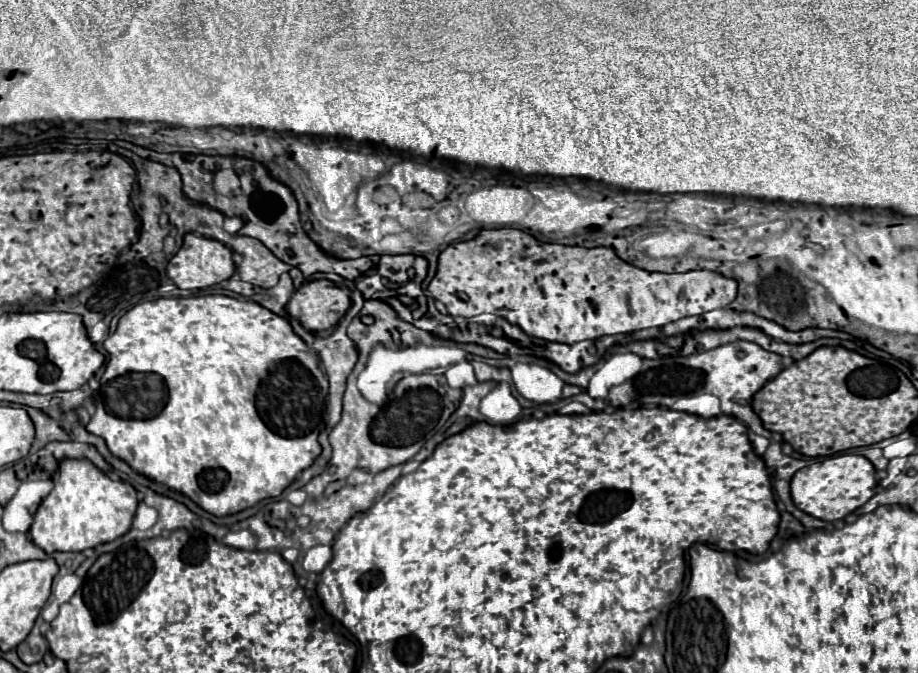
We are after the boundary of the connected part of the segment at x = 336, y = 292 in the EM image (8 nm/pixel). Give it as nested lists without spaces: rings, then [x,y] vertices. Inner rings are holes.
[[[321,279],[303,283],[287,303],[287,313],[297,317],[305,329],[317,333],[335,327],[349,307],[349,289]]]

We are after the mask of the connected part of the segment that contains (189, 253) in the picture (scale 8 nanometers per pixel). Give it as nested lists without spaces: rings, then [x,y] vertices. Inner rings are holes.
[[[193,233],[185,235],[183,247],[173,255],[173,259],[167,265],[167,275],[179,289],[205,289],[229,279],[233,273],[235,273],[235,263],[231,249],[227,249],[223,243],[215,239],[207,239]]]

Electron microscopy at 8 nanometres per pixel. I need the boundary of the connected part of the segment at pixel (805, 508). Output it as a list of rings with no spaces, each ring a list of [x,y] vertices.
[[[835,455],[823,461],[815,461],[809,467],[799,469],[791,481],[791,497],[793,503],[807,515],[823,519],[823,521],[837,521],[865,505],[877,493],[877,477],[875,467],[863,455]]]

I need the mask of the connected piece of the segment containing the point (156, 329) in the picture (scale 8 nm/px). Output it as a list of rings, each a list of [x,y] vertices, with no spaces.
[[[203,295],[203,297],[161,297],[155,301],[145,301],[127,311],[115,329],[103,343],[109,353],[109,363],[101,377],[101,389],[97,391],[97,411],[91,417],[87,431],[105,439],[109,451],[123,459],[133,471],[167,485],[169,489],[183,493],[195,505],[205,509],[215,517],[225,517],[239,513],[243,509],[253,507],[255,503],[279,497],[283,489],[287,489],[295,477],[305,471],[321,453],[321,445],[317,437],[323,429],[323,409],[327,397],[327,377],[319,367],[317,353],[293,333],[287,319],[271,313],[255,301],[239,301],[227,295]]]

